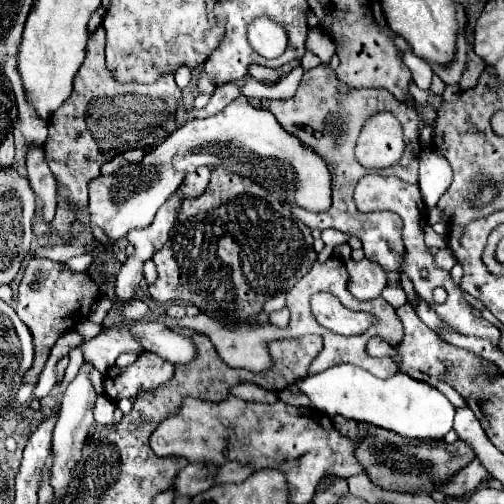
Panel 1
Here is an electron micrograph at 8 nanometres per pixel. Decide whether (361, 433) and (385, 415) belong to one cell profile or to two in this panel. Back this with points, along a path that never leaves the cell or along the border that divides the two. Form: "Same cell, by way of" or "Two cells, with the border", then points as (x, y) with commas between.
Two cells, with the border (332, 419), (339, 415), (346, 419), (356, 420), (357, 422), (374, 424), (375, 426), (392, 430), (405, 438), (424, 441), (443, 439)

